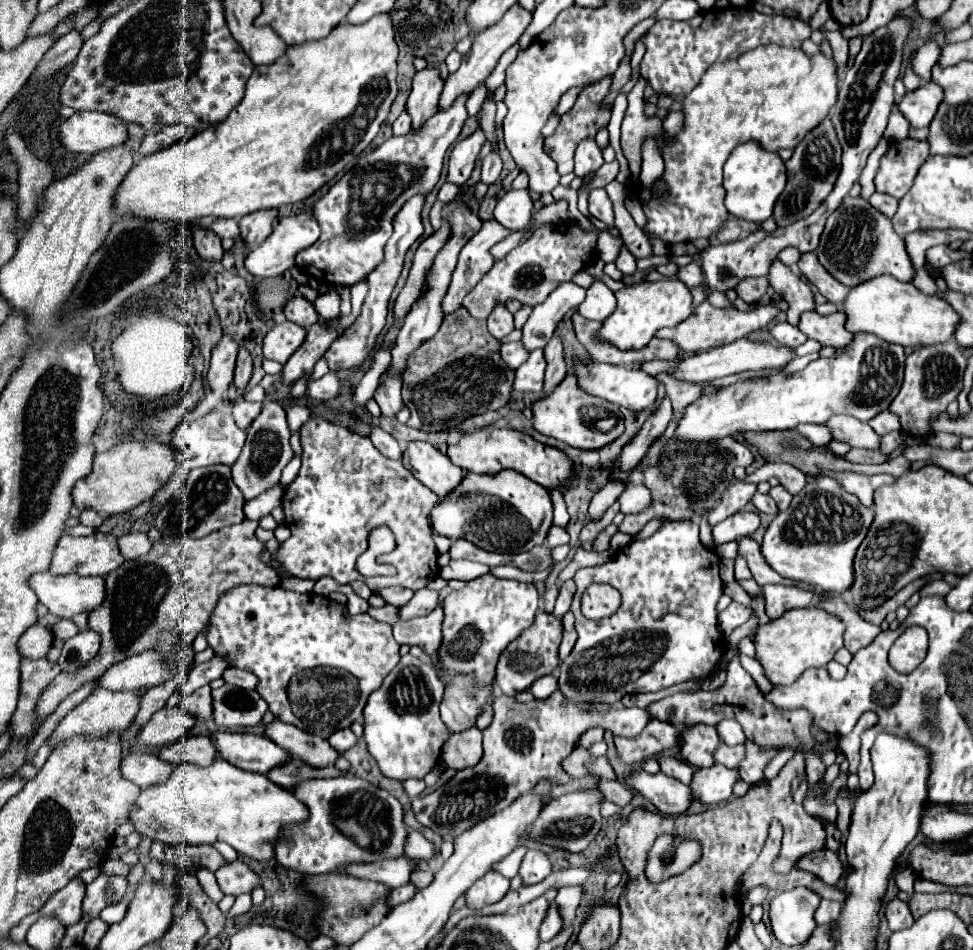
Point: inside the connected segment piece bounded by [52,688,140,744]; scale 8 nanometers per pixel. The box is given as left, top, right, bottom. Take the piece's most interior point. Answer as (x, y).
(102, 711)

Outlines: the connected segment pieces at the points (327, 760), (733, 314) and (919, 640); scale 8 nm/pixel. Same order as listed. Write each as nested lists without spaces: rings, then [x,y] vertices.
[[[274,720],[266,726],[266,736],[274,740],[280,748],[290,752],[294,758],[314,766],[334,766],[338,760],[338,752],[328,744],[326,738],[314,736],[310,732],[304,732],[292,724],[284,724],[280,720]]]
[[[708,302],[700,304],[694,308],[694,312],[684,320],[680,322],[678,326],[674,328],[662,328],[658,330],[658,338],[666,338],[666,340],[674,340],[674,344],[678,344],[680,352],[704,352],[704,350],[710,350],[710,348],[718,348],[718,346],[724,346],[724,344],[730,344],[738,338],[744,338],[748,336],[750,332],[758,330],[758,328],[764,328],[768,326],[776,316],[778,316],[778,308],[774,306],[762,306],[758,304],[756,310],[752,312],[740,312],[736,308],[714,308],[710,306]]]
[[[908,626],[890,648],[890,666],[900,674],[908,674],[926,658],[926,652],[926,630],[922,626]]]

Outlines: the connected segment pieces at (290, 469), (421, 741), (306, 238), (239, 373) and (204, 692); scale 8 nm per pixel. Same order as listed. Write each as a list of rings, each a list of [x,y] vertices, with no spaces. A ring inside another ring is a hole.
[[[294,456],[294,458],[292,458],[292,462],[282,470],[280,486],[282,486],[282,488],[290,486],[290,480],[294,480],[294,478],[298,476],[298,470],[300,470],[300,458],[298,458],[298,456]]]
[[[406,654],[400,658],[398,666],[386,676],[382,686],[370,694],[370,700],[364,708],[364,740],[368,744],[368,752],[374,756],[384,776],[400,782],[410,778],[422,780],[438,764],[440,750],[450,734],[446,724],[440,720],[440,712],[438,712],[442,692],[444,692],[444,684],[440,682],[436,670],[428,662]]]
[[[302,210],[298,214],[292,216],[284,216],[276,222],[274,232],[268,236],[266,242],[262,242],[258,248],[254,248],[248,256],[246,256],[246,270],[252,272],[258,278],[270,278],[270,276],[280,276],[282,272],[286,272],[288,268],[294,266],[294,258],[300,250],[310,248],[318,236],[322,234],[322,230],[318,228],[318,220],[314,220],[312,210]]]
[[[240,348],[238,352],[238,360],[236,360],[236,374],[234,374],[234,386],[244,390],[248,380],[252,376],[252,358],[250,352],[246,348]]]
[[[202,686],[198,688],[198,692],[186,696],[180,704],[180,708],[192,716],[198,718],[198,722],[204,722],[206,718],[212,716],[212,704],[210,704],[210,686]]]

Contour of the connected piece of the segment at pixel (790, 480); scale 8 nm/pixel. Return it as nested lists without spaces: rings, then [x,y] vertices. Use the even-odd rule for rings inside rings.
[[[766,463],[754,473],[747,475],[744,482],[759,484],[768,481],[770,476],[778,478],[780,484],[794,494],[798,494],[806,484],[806,476],[786,463]]]

